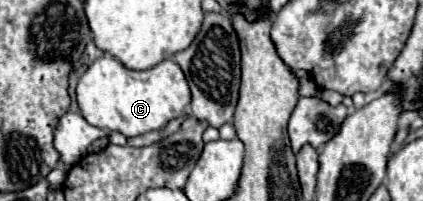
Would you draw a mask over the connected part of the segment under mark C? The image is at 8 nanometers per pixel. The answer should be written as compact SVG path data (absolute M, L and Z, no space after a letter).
M110 54L94 60L90 68L82 74L78 88L78 106L82 116L106 132L122 132L124 136L140 136L150 130L164 128L170 120L184 114L190 104L190 88L182 68L172 60L162 60L154 68L136 72L128 70L120 60Z

